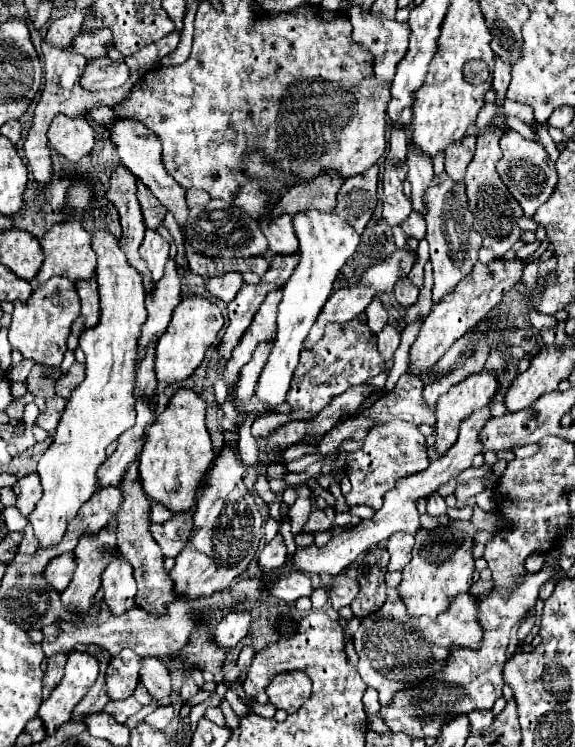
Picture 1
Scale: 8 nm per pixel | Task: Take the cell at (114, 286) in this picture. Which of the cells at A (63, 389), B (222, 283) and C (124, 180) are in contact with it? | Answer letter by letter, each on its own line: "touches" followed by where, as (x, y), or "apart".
A: touches (79, 382)
B: apart
C: touches (132, 265)

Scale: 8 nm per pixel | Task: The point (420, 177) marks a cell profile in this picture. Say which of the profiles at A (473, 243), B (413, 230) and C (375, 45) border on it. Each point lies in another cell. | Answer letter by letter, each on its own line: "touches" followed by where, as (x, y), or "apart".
A: touches (424, 195)
B: touches (419, 212)
C: apart

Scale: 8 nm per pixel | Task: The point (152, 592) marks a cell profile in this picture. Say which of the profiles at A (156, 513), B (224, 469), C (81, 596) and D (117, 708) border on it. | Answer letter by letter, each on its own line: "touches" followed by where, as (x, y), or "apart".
A: touches (149, 512)
B: touches (172, 585)
C: touches (117, 532)
D: apart

